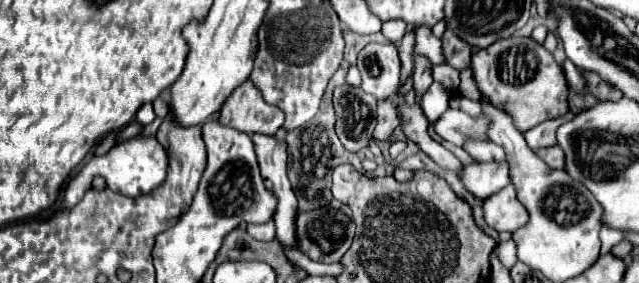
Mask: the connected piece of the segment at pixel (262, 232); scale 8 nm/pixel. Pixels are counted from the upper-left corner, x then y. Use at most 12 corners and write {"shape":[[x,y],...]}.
{"shape":[[275,223],[247,225],[247,233],[261,242],[275,239]]}

